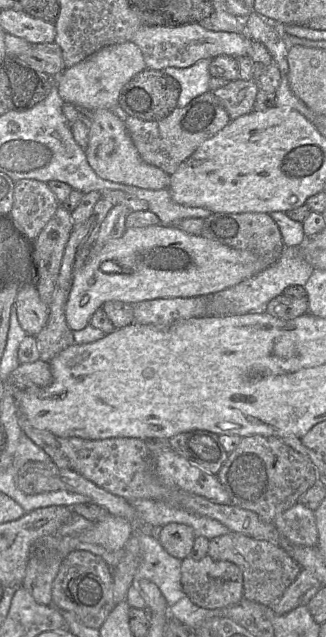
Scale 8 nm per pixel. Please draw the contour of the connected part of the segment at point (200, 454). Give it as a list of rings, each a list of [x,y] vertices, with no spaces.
[[[207,430],[182,432],[167,441],[179,455],[213,475],[217,475],[229,455],[221,444],[219,436]]]

